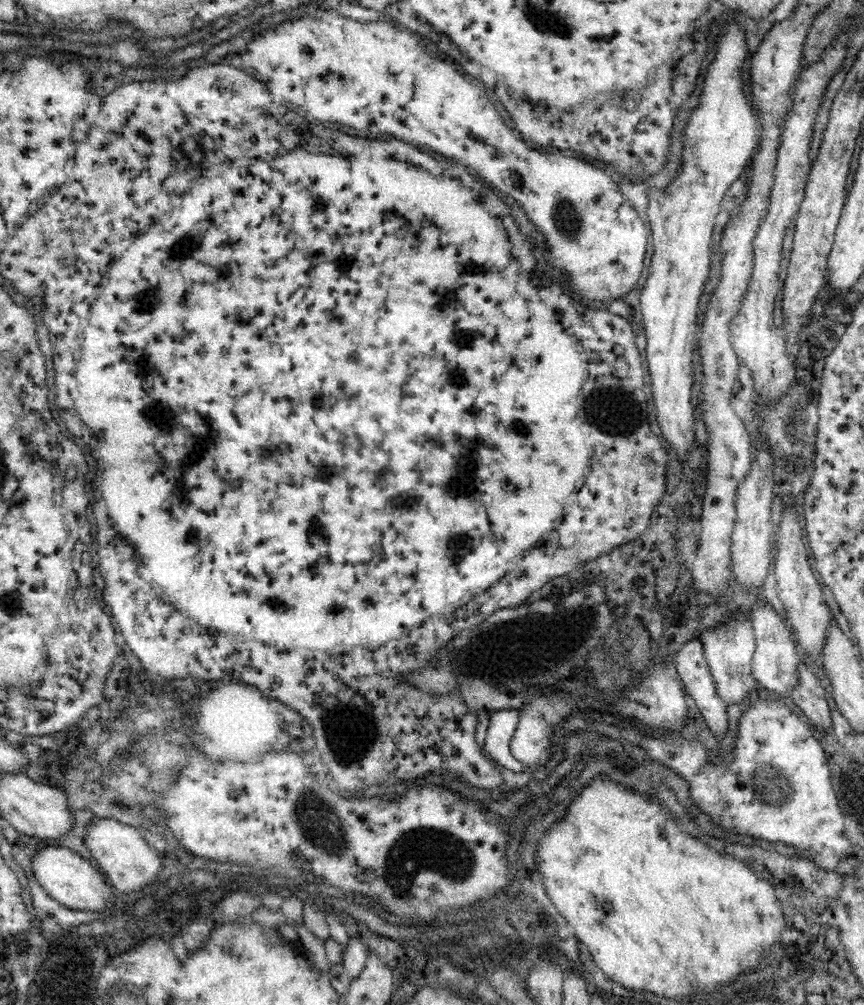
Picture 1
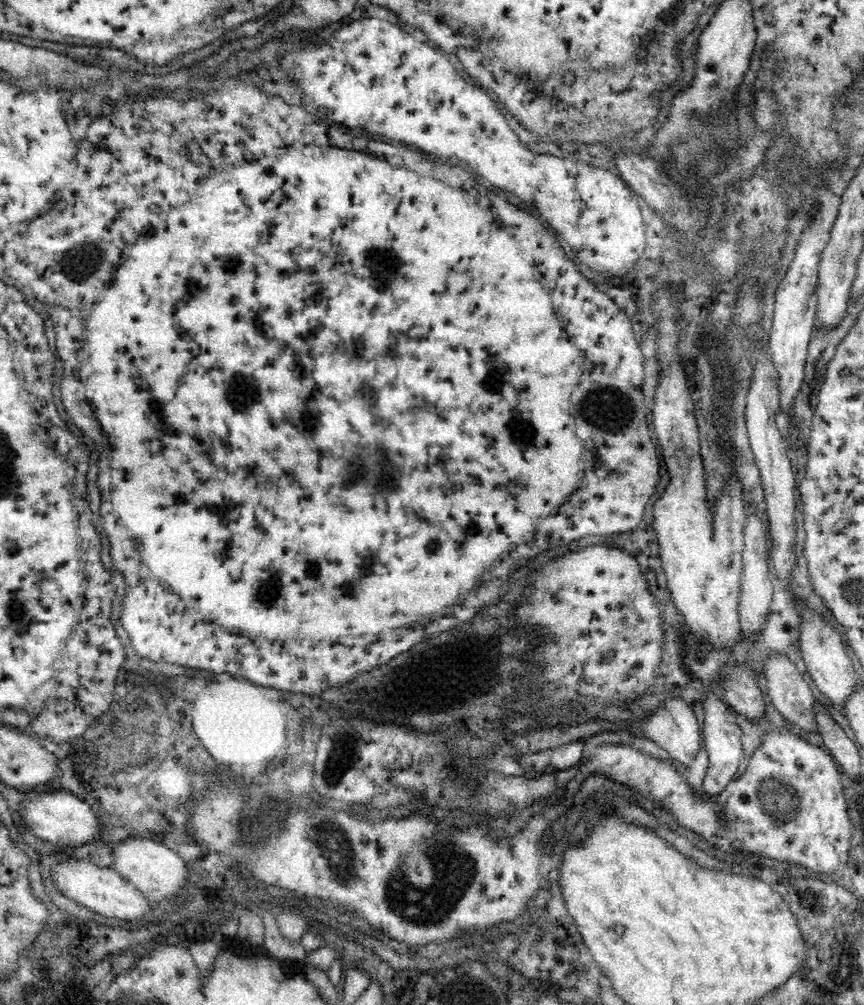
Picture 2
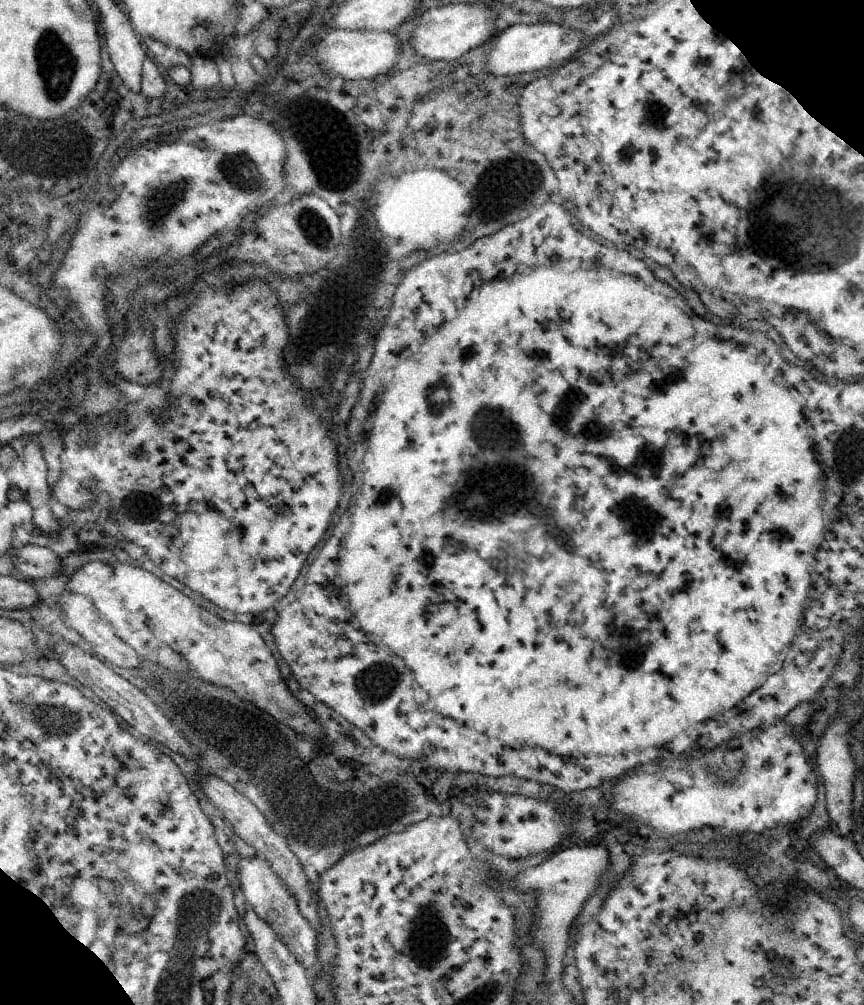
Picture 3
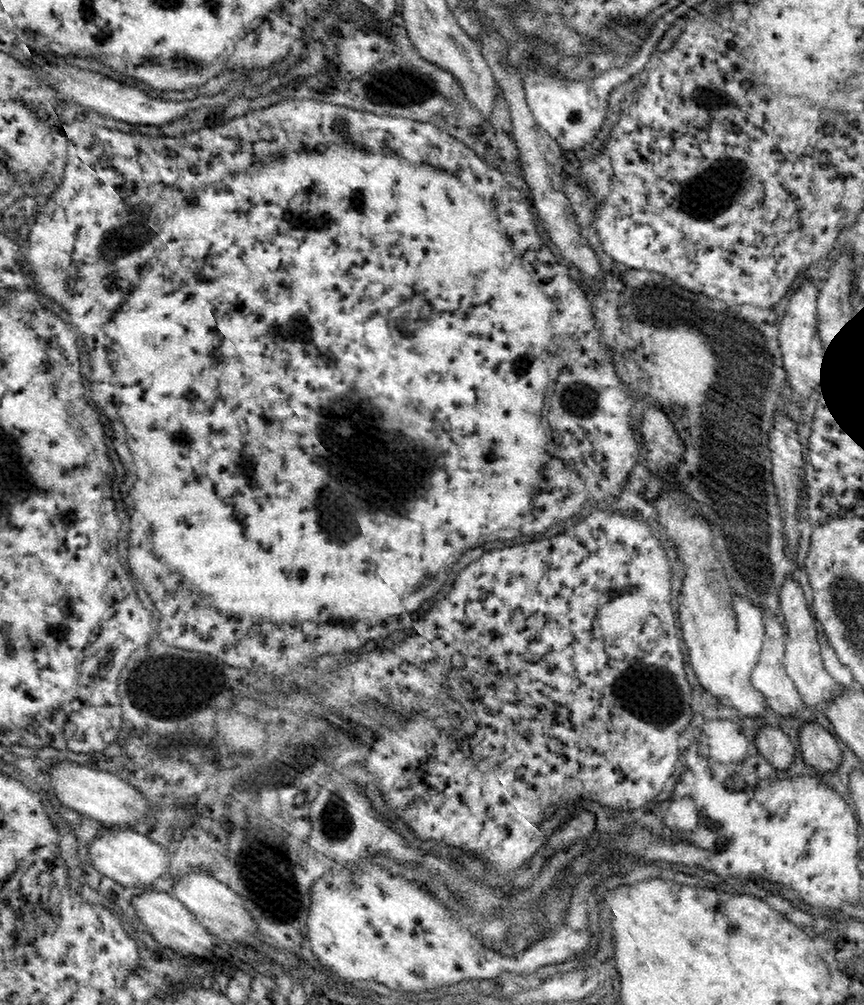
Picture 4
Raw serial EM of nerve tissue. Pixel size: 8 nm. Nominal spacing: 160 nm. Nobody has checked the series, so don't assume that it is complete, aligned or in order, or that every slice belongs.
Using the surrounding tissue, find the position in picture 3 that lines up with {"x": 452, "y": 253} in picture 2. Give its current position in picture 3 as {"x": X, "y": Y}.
{"x": 587, "y": 699}

